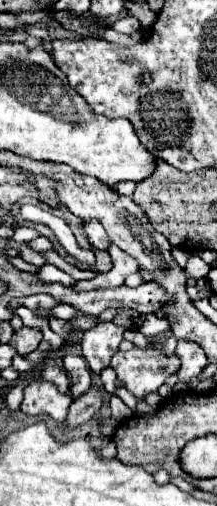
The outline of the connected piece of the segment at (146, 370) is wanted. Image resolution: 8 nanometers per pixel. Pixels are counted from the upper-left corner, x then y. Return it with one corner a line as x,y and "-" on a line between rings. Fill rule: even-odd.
133,347
131,351
117,351
111,361
117,377
125,381
125,387
137,397
145,397
151,391
157,391
165,379
179,371
181,359
165,355
157,349

